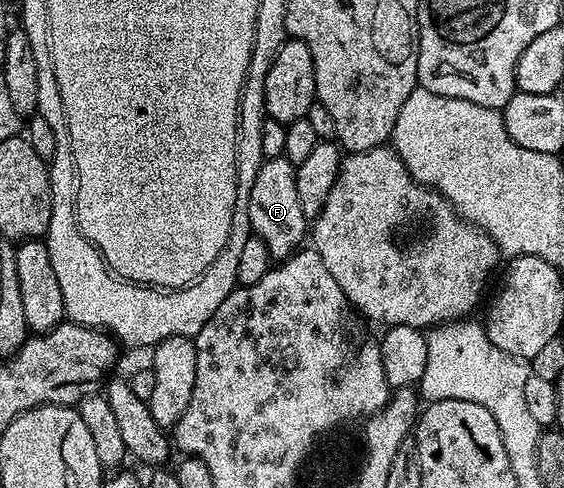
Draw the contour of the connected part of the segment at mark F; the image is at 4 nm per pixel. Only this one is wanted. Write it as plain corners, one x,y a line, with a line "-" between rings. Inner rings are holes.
285,156
263,159
260,170
256,173
256,182
252,182
252,194
248,198
248,218
253,235
262,239
264,246
268,246
271,257
281,262
298,251
302,240
308,236
308,221
304,210
300,210
300,197
296,194
296,165

